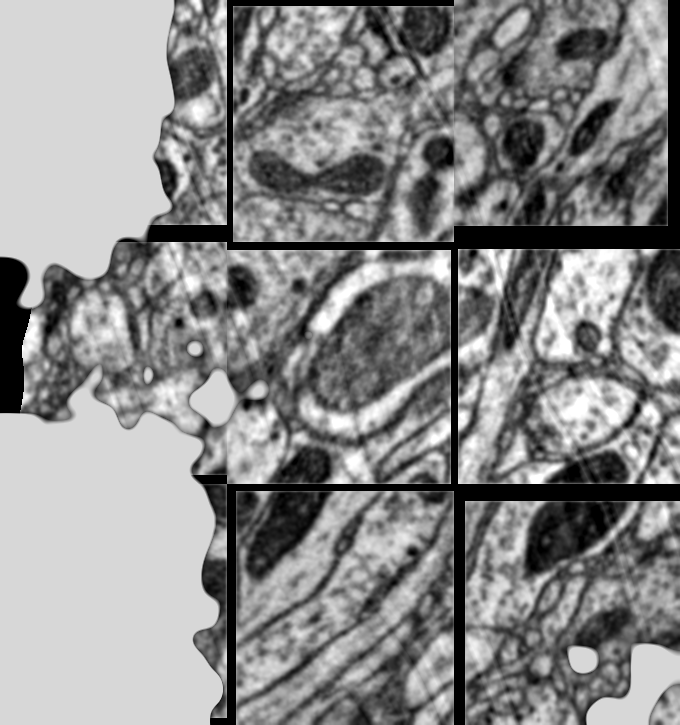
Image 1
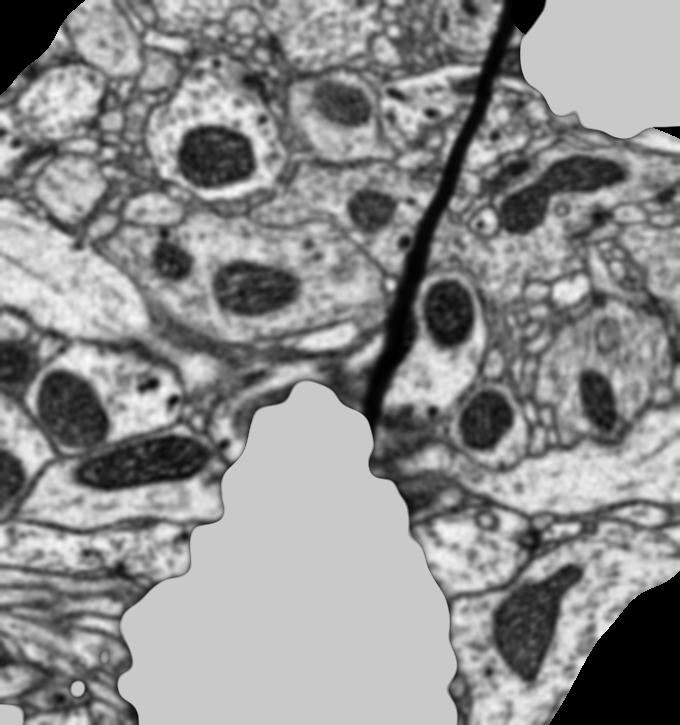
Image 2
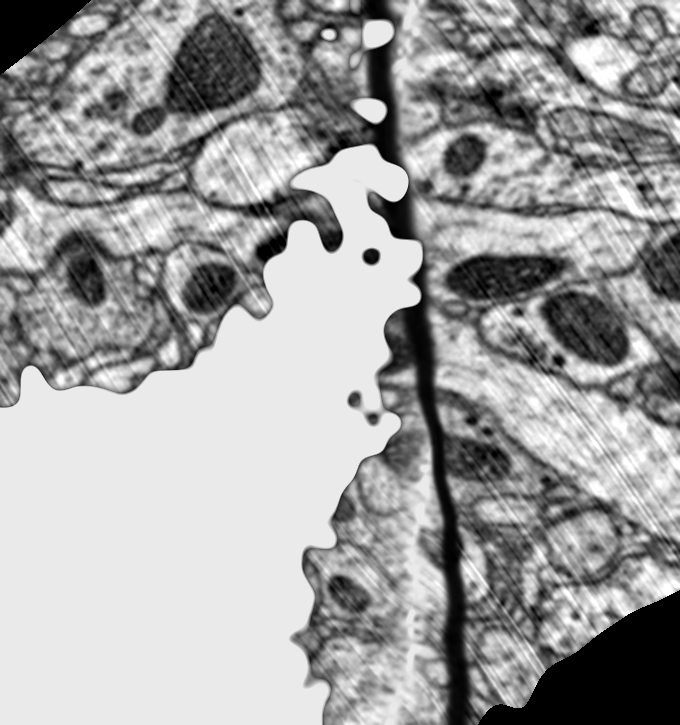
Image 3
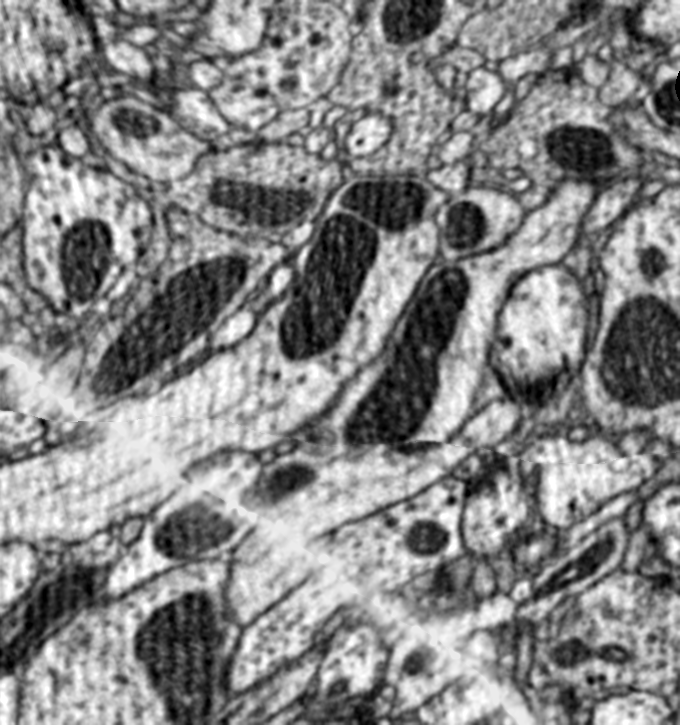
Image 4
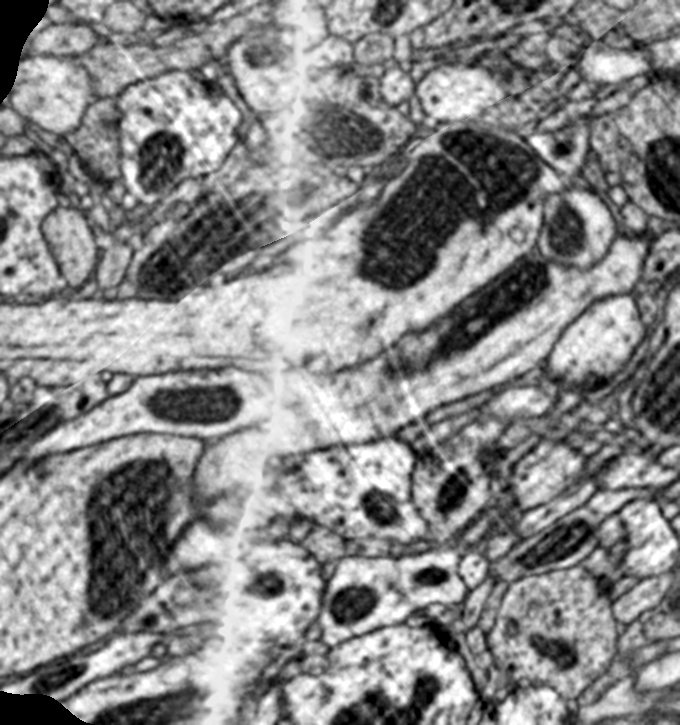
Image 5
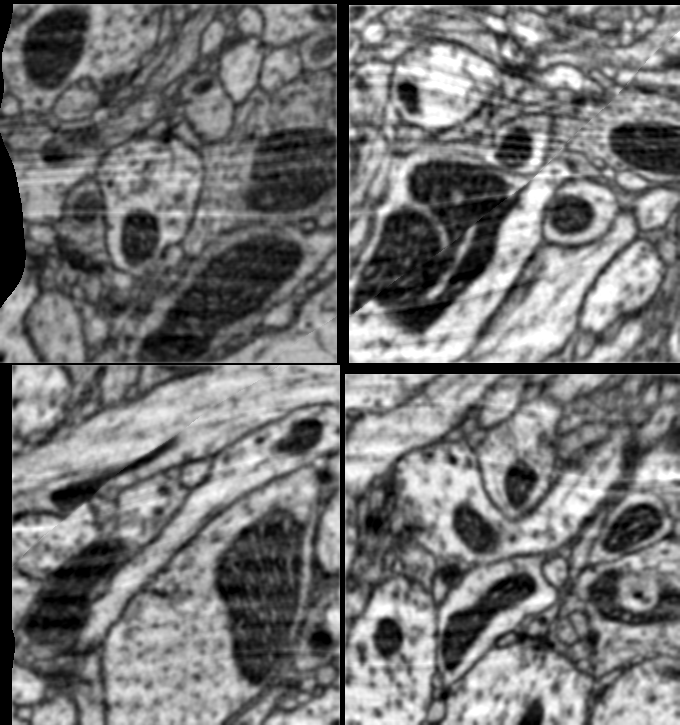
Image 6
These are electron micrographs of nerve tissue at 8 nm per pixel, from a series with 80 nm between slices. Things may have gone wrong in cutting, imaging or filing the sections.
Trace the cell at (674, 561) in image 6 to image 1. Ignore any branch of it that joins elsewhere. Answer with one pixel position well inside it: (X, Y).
(612, 619)

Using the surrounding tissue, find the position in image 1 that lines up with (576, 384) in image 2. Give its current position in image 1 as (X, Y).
(570, 57)

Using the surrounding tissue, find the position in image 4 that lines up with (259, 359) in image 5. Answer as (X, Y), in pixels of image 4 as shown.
(245, 440)

